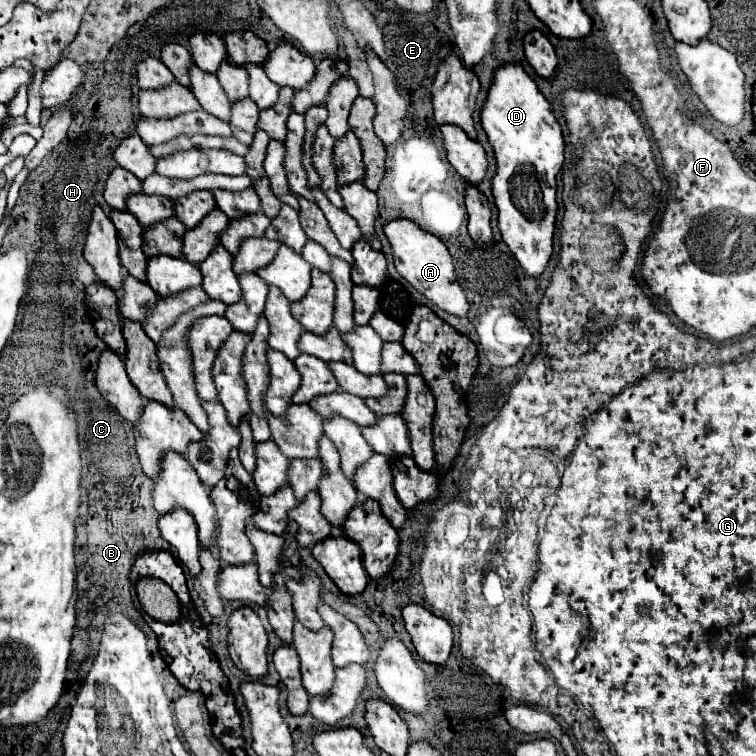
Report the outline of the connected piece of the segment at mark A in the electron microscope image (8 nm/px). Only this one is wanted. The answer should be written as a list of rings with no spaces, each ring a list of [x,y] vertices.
[[[407,219],[389,221],[387,225],[383,225],[383,231],[391,243],[393,261],[395,261],[397,271],[401,273],[401,277],[407,279],[419,293],[423,293],[439,309],[443,309],[451,315],[457,315],[457,317],[467,317],[469,301],[467,301],[461,285],[457,283],[455,265],[453,265],[453,259],[445,247],[445,243],[439,237],[419,229],[419,225],[415,225],[413,221],[407,221]]]

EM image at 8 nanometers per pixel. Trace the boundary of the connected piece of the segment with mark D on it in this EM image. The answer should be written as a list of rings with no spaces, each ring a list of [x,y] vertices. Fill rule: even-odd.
[[[503,65],[495,73],[487,103],[481,111],[481,125],[487,131],[497,159],[493,197],[499,209],[503,241],[519,261],[527,277],[539,277],[553,255],[557,219],[557,175],[565,163],[565,141],[559,121],[537,83],[521,65]]]

